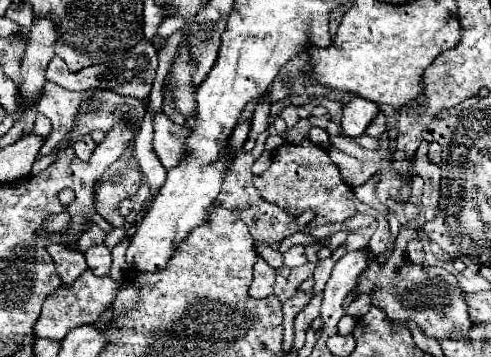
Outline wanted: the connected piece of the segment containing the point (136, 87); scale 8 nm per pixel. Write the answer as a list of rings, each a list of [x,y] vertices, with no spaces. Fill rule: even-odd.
[[[146,40],[146,42],[140,42],[138,46],[134,46],[122,60],[114,62],[114,66],[112,66],[112,62],[106,62],[106,64],[98,64],[98,66],[88,66],[86,70],[80,70],[76,74],[68,70],[68,66],[64,64],[64,60],[60,56],[54,56],[48,64],[46,78],[66,90],[112,90],[116,94],[132,96],[132,98],[140,100],[142,104],[148,104],[152,82],[156,76],[156,68],[158,68],[156,46]]]

